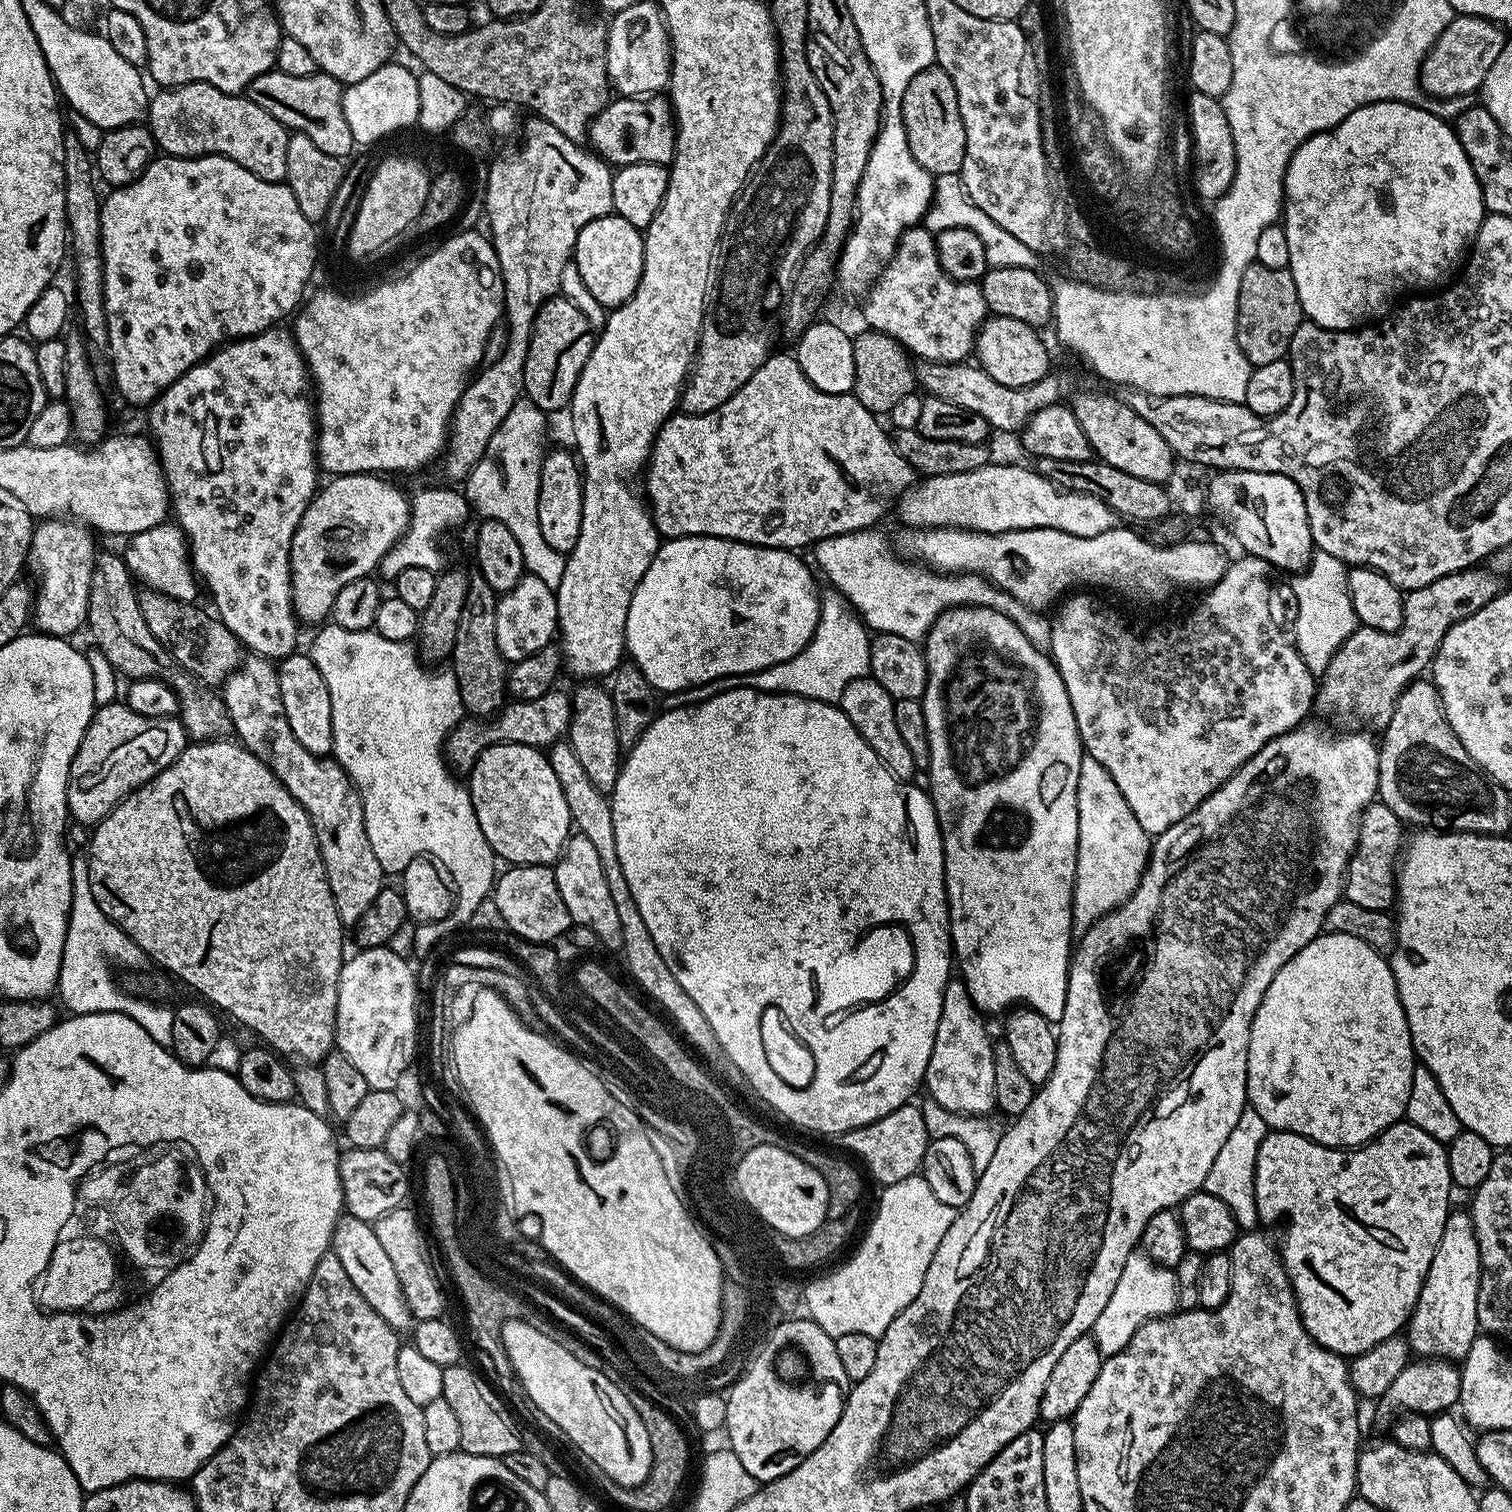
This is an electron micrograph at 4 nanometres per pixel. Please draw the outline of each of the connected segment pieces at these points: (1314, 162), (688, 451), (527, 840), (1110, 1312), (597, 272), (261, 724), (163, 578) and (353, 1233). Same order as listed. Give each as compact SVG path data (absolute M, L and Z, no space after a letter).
M1383 100L1361 108L1353 108L1349 116L1344 116L1342 122L1331 125L1328 131L1313 132L1310 139L1302 142L1298 150L1294 150L1286 166L1282 227L1286 234L1286 242L1290 245L1290 262L1287 269L1292 273L1294 286L1298 286L1298 298L1305 317L1311 323L1331 332L1350 332L1383 320L1393 311L1397 301L1409 294L1424 294L1429 290L1443 289L1457 275L1485 215L1484 195L1480 183L1470 166L1466 150L1456 137L1456 129L1449 121L1441 120L1419 103L1407 100Z
M784 352L769 355L765 360L763 366L746 381L742 387L739 388L734 395L731 396L726 402L722 402L722 406L718 406L714 410L710 410L706 414L698 414L697 416L691 414L674 414L667 422L660 427L660 433L656 436L656 441L652 443L652 455L646 465L646 477L648 476L648 496L646 492L646 500L650 505L652 513L652 521L656 524L656 531L664 538L675 538L678 536L725 536L727 540L737 540L743 544L756 544L760 548L786 548L789 550L801 550L807 546L816 545L822 538L830 538L838 534L846 534L847 532L860 532L863 528L872 528L880 519L883 518L887 512L890 512L889 502L895 501L905 490L913 487L914 473L910 462L906 462L906 458L902 458L902 454L898 454L898 450L894 450L892 445L892 437L886 431L885 425L879 424L877 417L870 410L866 410L866 406L862 406L862 402L858 402L855 395L852 394L826 394L822 390L818 390L818 386L814 386L810 382L810 378L806 378L806 374L802 374L802 366L798 366L795 355Z
M521 743L492 744L480 752L466 780L478 826L505 863L553 865L572 832L572 819L547 755Z
M1137 1250L1126 1258L1126 1266L1122 1266L1122 1275L1118 1277L1118 1286L1114 1286L1114 1294L1110 1294L1110 1302L1106 1302L1102 1314L1098 1314L1090 1335L1101 1357L1107 1358L1124 1349L1147 1320L1173 1315L1177 1308L1175 1271L1156 1264L1143 1251Z
M609 214L602 218L594 218L594 222L586 222L578 234L574 262L578 266L578 274L582 274L582 282L586 282L586 290L598 298L598 302L605 310L619 308L625 304L636 292L638 282L642 278L644 265L644 238L641 229L630 226L626 218Z
M255 654L245 655L240 667L224 681L222 699L224 707L228 709L228 716L232 719L232 727L239 743L249 748L262 762L266 762L266 766L270 766L270 770L279 778L280 784L286 786L286 790L290 790L292 797L302 805L311 818L312 826L316 829L316 844L320 847L326 878L330 882L334 906L338 910L338 918L345 926L355 926L362 918L362 914L366 914L366 910L370 908L370 902L374 902L374 898L378 898L378 894L386 887L386 873L382 870L382 866L378 866L378 858L374 858L370 838L366 838L364 807L360 795L356 792L356 785L335 759L310 754L310 750L306 750L306 746L302 746L302 742L294 738L294 730L290 730L290 722L286 722L286 714L282 710L282 694L278 690L278 678L273 661Z
M165 522L150 530L142 530L127 541L128 549L123 549L124 561L128 563L128 571L141 585L151 591L161 592L175 600L195 601L198 577L190 559L190 545L184 532L174 522Z
M343 1213L332 1231L330 1250L345 1267L350 1282L362 1294L362 1298L369 1302L371 1308L398 1334L407 1333L413 1327L414 1321L405 1305L397 1271L378 1239L375 1227L369 1221Z

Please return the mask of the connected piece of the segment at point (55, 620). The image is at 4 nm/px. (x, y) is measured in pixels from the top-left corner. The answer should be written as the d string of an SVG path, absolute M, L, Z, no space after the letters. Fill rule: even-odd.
M44 518L32 529L30 568L40 579L40 589L34 592L34 624L45 636L71 637L71 632L85 627L88 619L88 599L90 598L90 574L96 561L98 545L92 541L93 533L79 522L69 522L64 518Z

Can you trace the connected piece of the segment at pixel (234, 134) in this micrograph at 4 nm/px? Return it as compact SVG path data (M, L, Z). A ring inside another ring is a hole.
M206 82L160 88L157 93L148 101L146 124L152 129L152 137L156 139L156 147L161 153L170 156L225 156L266 182L279 184L285 179L289 129L280 124L278 118L266 114L262 106L254 106L247 95L223 92Z

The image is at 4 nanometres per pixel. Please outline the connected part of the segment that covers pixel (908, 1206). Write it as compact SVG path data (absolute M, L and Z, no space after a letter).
M920 1174L894 1182L881 1192L876 1217L864 1241L857 1246L856 1253L837 1272L820 1276L803 1285L802 1304L804 1308L808 1307L807 1315L833 1338L842 1334L870 1334L877 1338L883 1336L890 1322L894 1322L894 1318L898 1318L898 1314L902 1314L902 1310L906 1310L906 1306L918 1298L918 1290L922 1290L922 1282L926 1278L926 1270L930 1270L934 1250L938 1250L938 1242L946 1238L946 1230L950 1230L957 1214L957 1209L946 1206L946 1202L941 1202L934 1195L934 1190L930 1190Z

